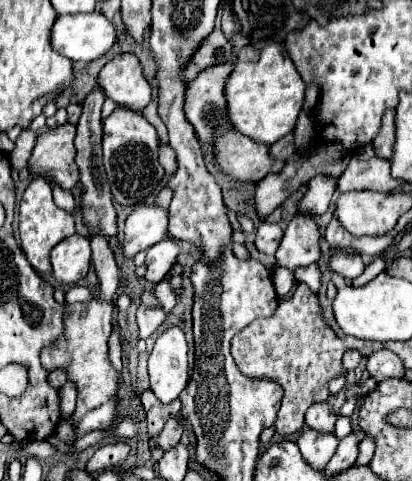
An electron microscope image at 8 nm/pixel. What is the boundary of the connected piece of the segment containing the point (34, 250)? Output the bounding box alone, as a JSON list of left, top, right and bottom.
[18,178,74,274]

